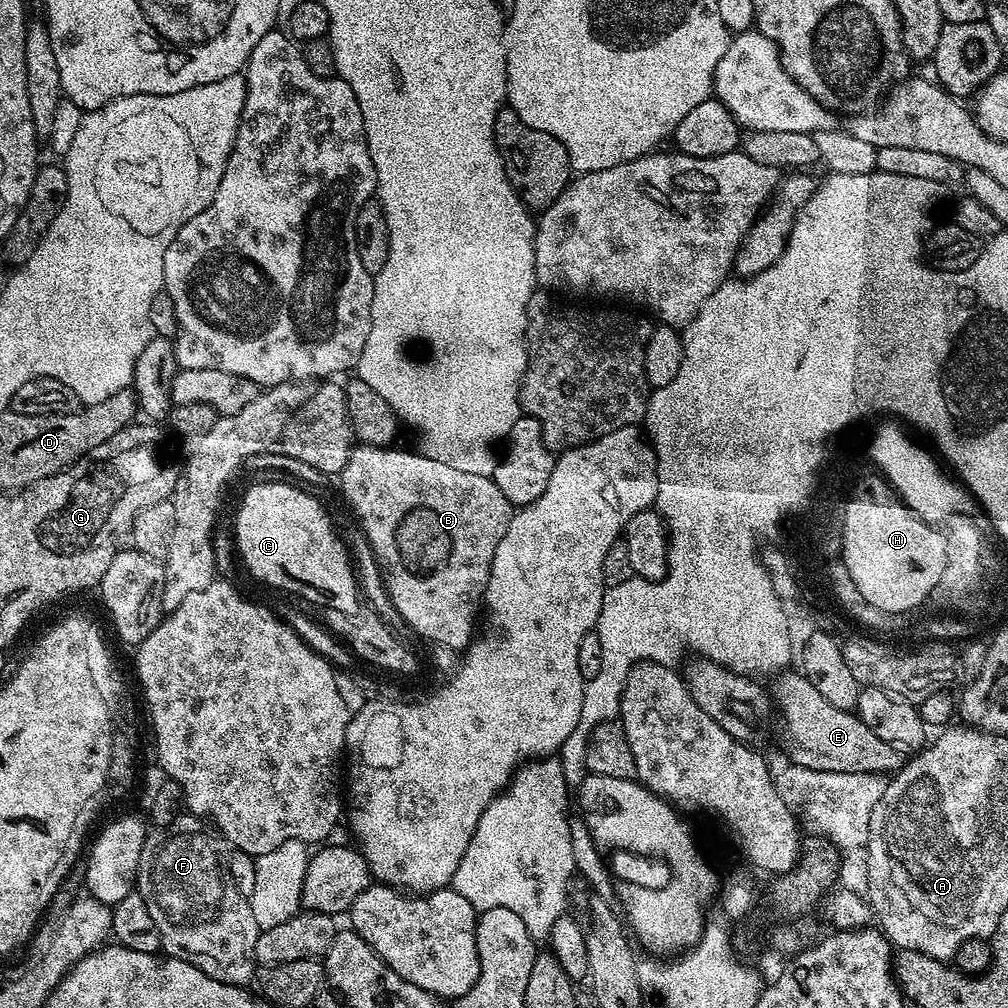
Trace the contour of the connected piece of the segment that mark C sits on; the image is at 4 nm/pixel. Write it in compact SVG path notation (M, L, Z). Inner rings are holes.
M256 482L253 488L244 492L240 500L240 509L236 512L236 532L234 544L239 559L264 584L272 588L281 588L284 592L293 592L304 600L320 608L333 608L345 614L353 612L362 598L358 587L356 569L352 563L349 549L340 541L340 534L333 525L333 517L324 513L317 497L303 492L294 486L282 486L271 482Z

